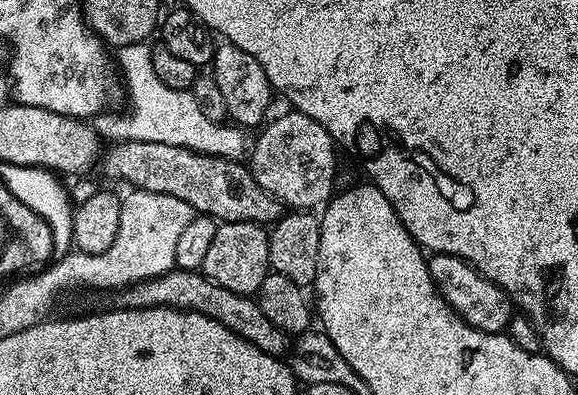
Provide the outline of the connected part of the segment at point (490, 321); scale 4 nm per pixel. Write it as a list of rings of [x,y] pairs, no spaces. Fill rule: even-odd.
[[[429,252],[425,256],[425,265],[426,273],[437,287],[437,293],[465,325],[484,333],[499,332],[505,326],[512,307],[506,293],[498,285],[476,272],[466,261],[447,253]]]

